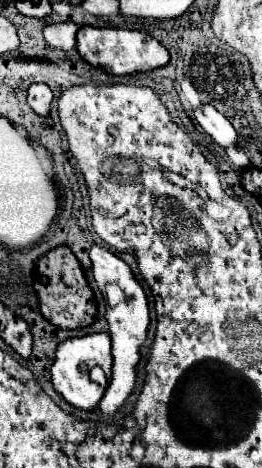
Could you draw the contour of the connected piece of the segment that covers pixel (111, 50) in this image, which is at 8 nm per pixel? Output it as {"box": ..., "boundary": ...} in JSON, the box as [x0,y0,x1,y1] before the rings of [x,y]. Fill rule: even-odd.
{"box":[77,26,169,76],"boundary":[[[81,26],[77,30],[77,52],[79,56],[95,68],[111,72],[115,76],[147,72],[161,68],[169,62],[169,52],[149,34],[139,30],[121,30],[121,28],[95,28],[95,26]]]}

